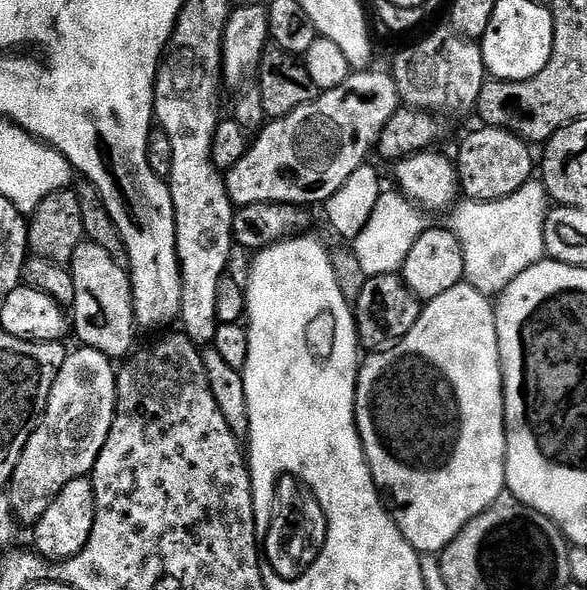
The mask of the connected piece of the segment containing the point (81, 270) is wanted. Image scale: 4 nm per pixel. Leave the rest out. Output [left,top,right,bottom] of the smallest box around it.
[69,243,135,359]

